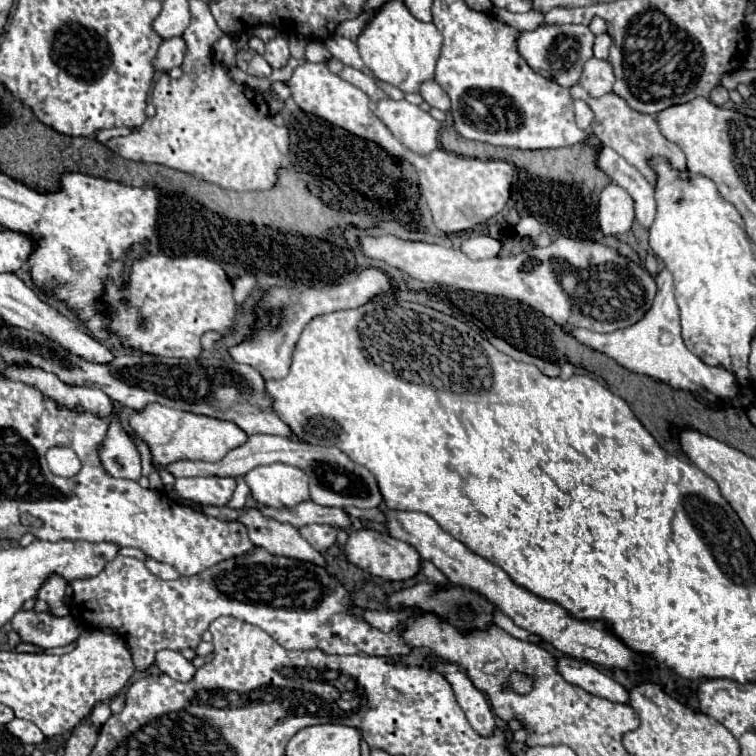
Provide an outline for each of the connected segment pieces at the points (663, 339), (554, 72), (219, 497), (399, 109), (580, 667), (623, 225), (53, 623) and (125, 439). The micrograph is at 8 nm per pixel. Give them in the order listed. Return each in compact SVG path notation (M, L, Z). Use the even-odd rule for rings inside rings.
M663 269L657 275L657 287L659 289L657 289L657 297L653 301L653 307L645 313L645 319L641 319L633 327L613 331L613 333L595 333L595 331L589 331L589 329L569 327L569 325L563 325L563 329L569 335L573 335L579 343L615 359L627 371L659 379L659 381L671 385L673 389L697 393L703 399L707 399L709 403L722 403L739 399L741 397L739 381L731 371L727 371L723 365L713 367L713 365L703 363L699 357L695 357L685 347L685 343L681 339L679 311L677 311L677 303L675 303L675 297L673 297L673 277L667 269Z
M553 25L553 27L537 27L535 31L525 31L519 37L519 53L527 61L527 65L545 77L557 81L561 87L577 85L585 61L593 57L593 41L595 35L589 27L583 25Z
M181 477L175 481L175 491L181 499L191 499L199 505L223 507L235 491L231 477Z
M383 99L375 105L375 115L409 151L427 155L439 147L441 123L409 101Z
M561 657L561 659L557 659L557 667L559 667L559 673L569 683L583 687L591 695L609 699L613 703L627 703L629 701L629 691L623 685L619 685L613 677L609 677L603 671L595 669L587 661Z
M611 183L603 189L599 201L599 227L605 235L621 235L631 229L635 221L635 209L631 195Z
M19 611L11 619L11 627L21 635L23 641L41 649L69 645L81 633L81 627L73 617L55 617L47 611Z
M117 415L109 425L103 445L99 447L99 455L101 455L101 465L109 475L133 481L141 477L141 459L137 459L137 449L133 447L133 439L121 427Z

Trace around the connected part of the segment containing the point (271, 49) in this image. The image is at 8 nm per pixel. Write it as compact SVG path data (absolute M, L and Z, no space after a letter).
M277 35L275 39L271 39L265 47L265 59L271 67L279 69L279 67L285 67L287 65L287 59L289 59L289 47L287 47L287 39Z

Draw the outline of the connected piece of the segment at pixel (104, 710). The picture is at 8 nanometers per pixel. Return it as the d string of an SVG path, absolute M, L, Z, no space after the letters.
M97 703L97 707L91 711L91 715L89 715L89 719L91 719L91 725L93 727L101 727L107 719L111 717L111 711L109 711L109 705L107 703Z

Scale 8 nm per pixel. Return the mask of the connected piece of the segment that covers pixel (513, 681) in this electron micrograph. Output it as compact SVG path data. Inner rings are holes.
M511 673L511 675L509 675L509 687L511 687L515 693L525 695L525 693L529 693L529 691L533 689L533 679L527 677L527 675L523 675L523 673Z

